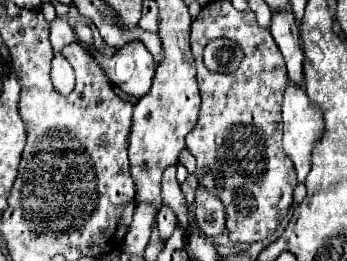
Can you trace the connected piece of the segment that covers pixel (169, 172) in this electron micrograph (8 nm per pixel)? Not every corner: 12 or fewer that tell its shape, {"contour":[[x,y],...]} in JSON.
{"contour":[[175,165],[163,173],[161,195],[177,221],[189,229],[189,207],[175,179]]}

